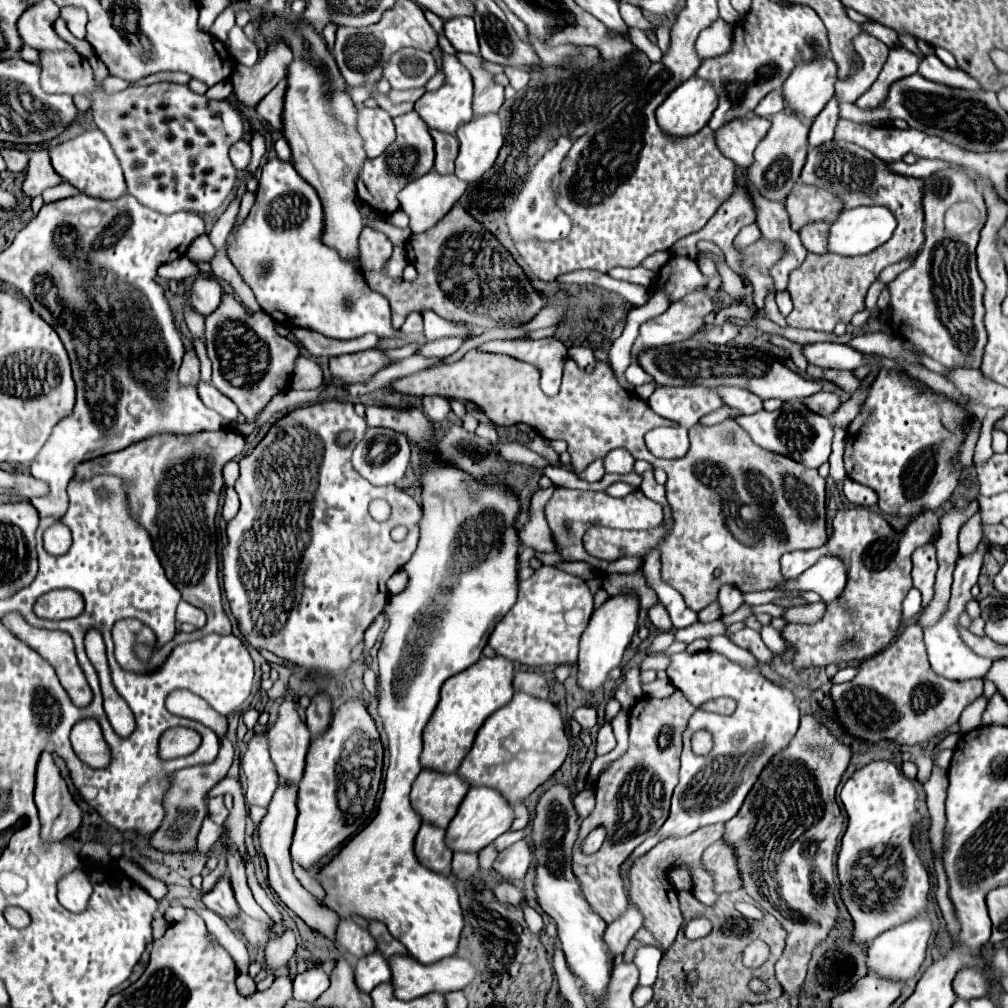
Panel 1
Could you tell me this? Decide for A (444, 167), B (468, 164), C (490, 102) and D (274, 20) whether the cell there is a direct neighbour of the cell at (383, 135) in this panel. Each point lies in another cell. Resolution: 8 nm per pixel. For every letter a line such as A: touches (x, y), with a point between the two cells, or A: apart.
A: apart
B: apart
C: apart
D: touches (360, 134)

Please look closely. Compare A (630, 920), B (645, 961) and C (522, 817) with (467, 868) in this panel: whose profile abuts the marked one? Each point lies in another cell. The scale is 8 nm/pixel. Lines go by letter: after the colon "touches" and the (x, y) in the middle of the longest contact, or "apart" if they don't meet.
A: apart
B: apart
C: apart

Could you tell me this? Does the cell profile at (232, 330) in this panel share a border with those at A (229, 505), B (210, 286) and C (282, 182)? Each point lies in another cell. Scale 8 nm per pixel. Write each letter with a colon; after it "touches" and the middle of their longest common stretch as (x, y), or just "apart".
A: apart
B: touches (217, 307)
C: touches (269, 316)

